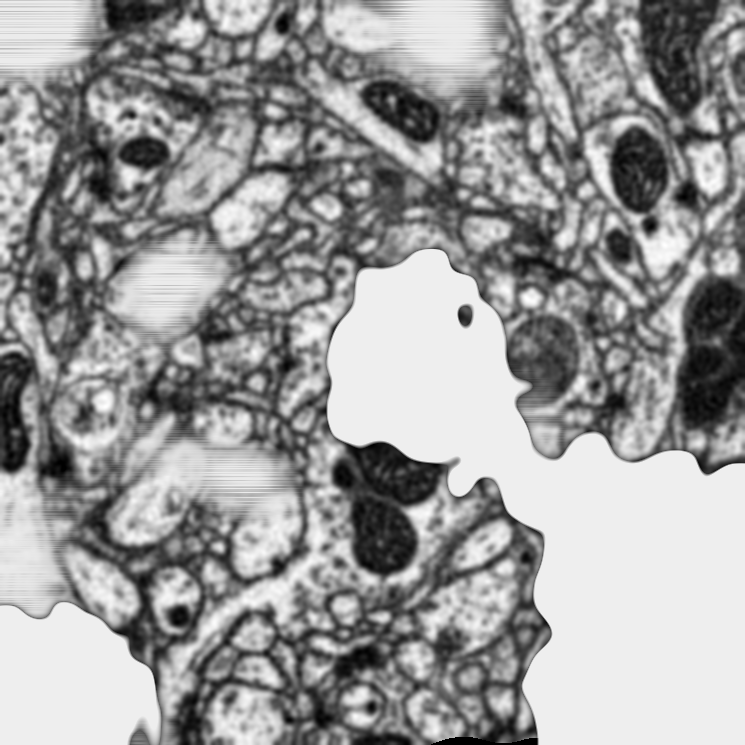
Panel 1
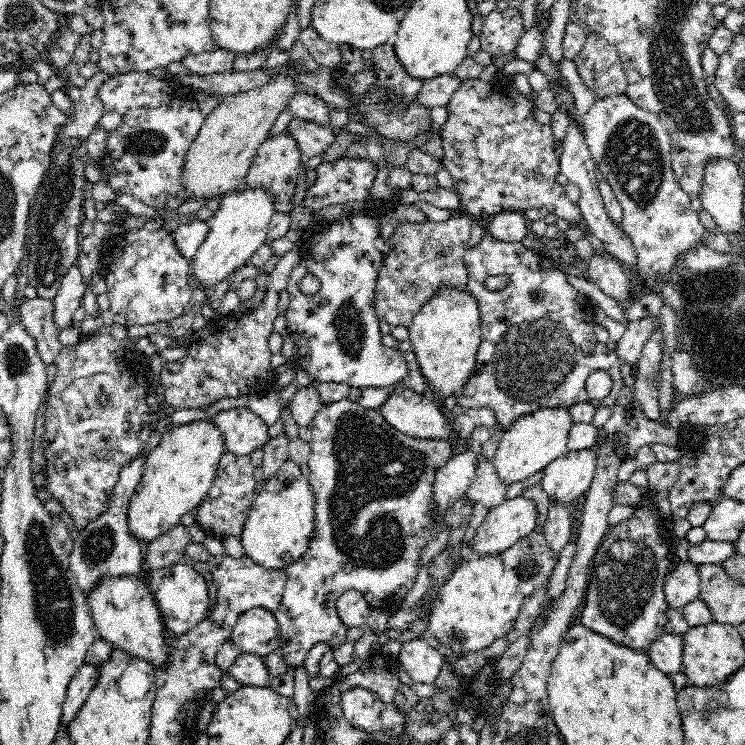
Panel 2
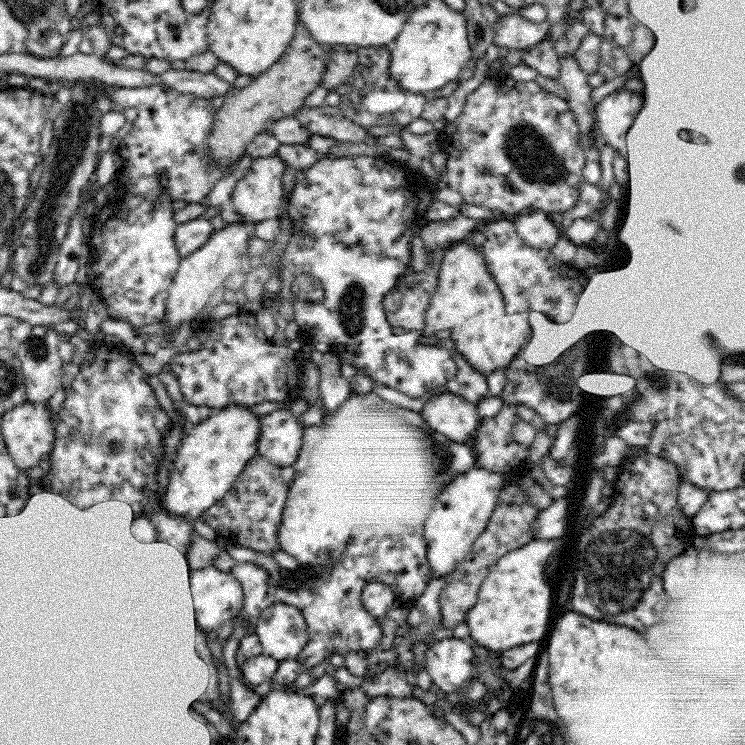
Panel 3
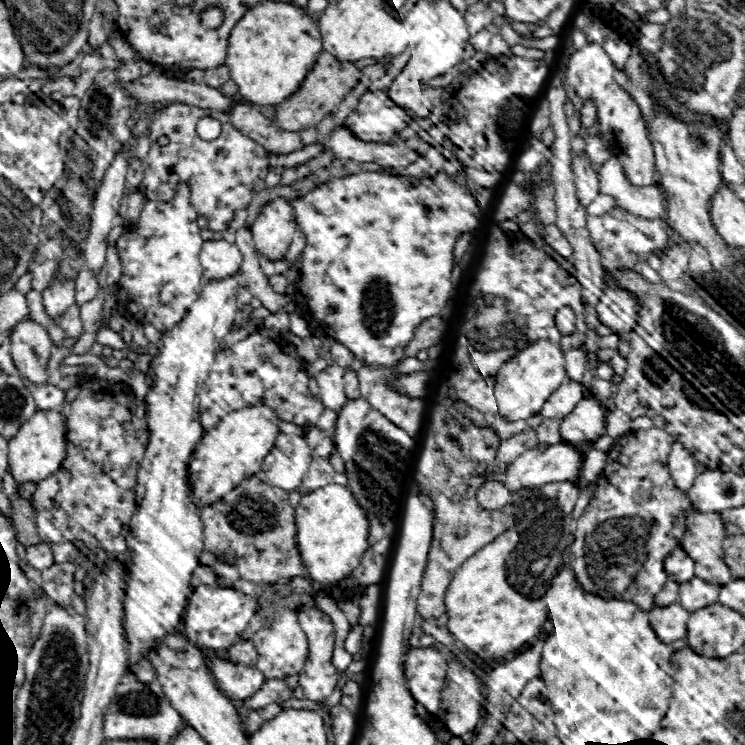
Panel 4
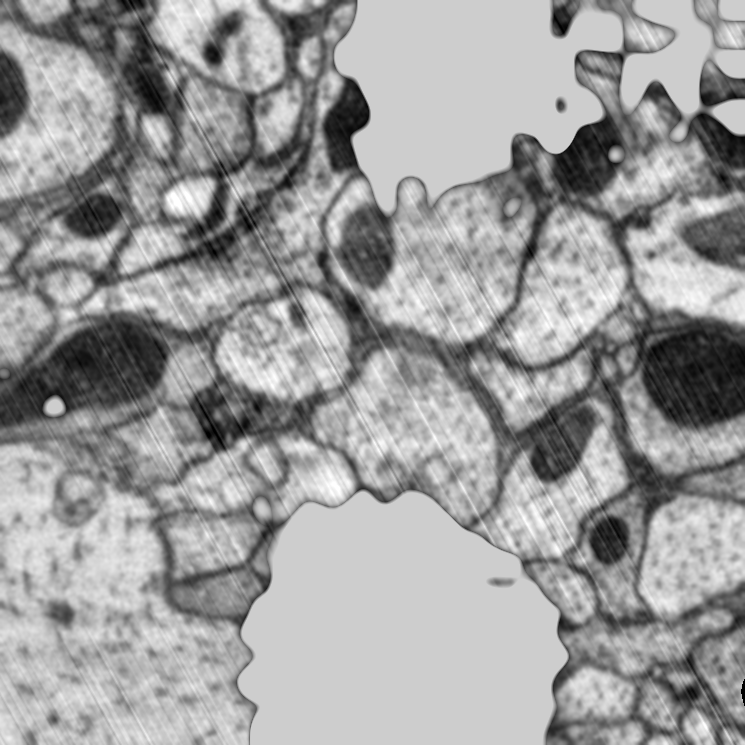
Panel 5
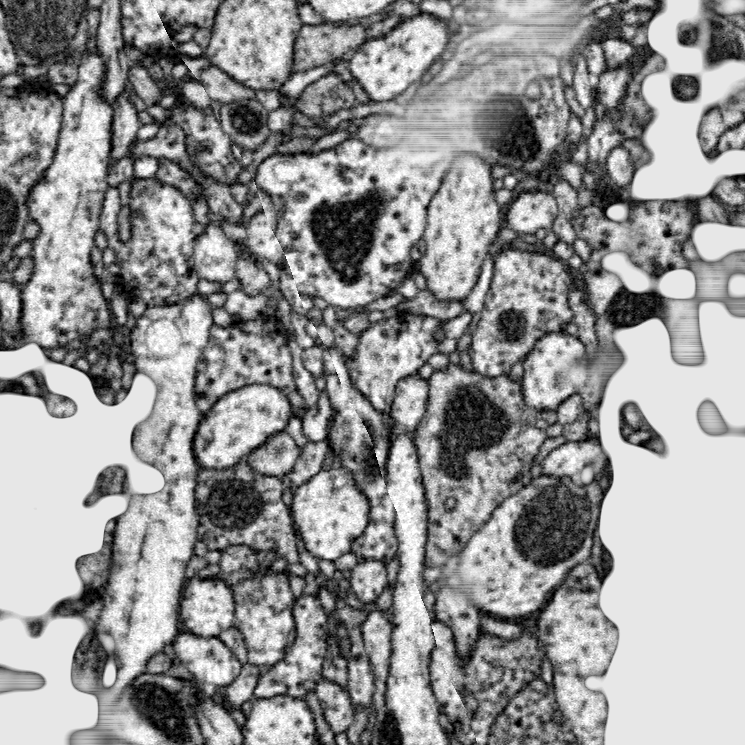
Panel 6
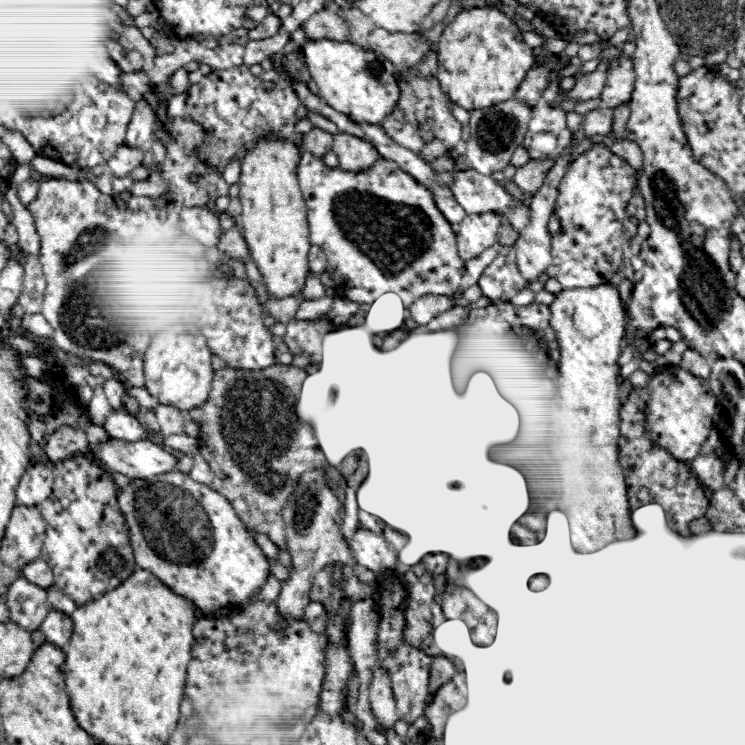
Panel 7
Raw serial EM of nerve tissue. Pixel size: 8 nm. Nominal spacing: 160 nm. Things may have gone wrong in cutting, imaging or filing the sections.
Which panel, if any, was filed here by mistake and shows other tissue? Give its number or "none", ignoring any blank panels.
5

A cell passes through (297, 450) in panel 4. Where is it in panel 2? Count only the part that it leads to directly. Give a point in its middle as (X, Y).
(245, 433)

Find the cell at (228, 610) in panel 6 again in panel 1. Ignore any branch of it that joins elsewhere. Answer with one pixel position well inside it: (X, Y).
(175, 595)

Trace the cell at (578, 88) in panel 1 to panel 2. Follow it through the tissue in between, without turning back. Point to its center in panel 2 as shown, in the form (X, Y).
(600, 67)

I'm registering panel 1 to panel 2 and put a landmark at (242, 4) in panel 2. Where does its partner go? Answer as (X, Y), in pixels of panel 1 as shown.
(242, 4)

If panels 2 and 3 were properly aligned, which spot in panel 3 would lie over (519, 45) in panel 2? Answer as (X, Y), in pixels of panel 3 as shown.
(528, 51)

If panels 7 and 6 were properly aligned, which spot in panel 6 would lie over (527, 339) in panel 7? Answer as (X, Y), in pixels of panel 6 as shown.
(222, 351)

